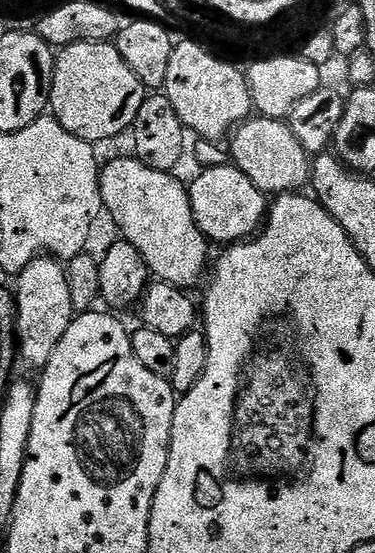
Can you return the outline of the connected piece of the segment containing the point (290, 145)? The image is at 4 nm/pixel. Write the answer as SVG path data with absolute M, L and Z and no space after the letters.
M251 116L234 130L229 138L228 157L237 169L244 171L260 192L281 195L301 190L310 180L311 154L300 147L296 135L292 135L289 124L277 117Z

